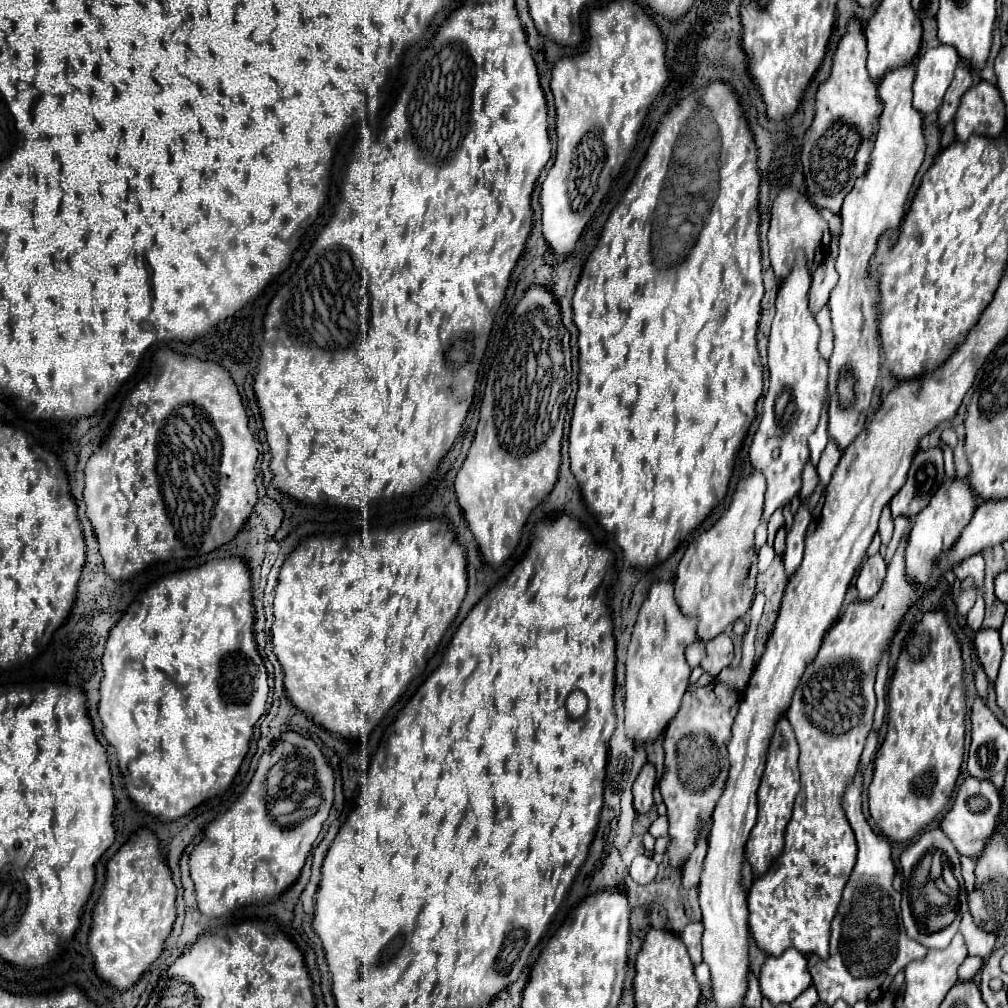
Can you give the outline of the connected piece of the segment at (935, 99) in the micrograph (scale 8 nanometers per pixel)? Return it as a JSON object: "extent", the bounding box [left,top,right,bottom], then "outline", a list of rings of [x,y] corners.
{"extent":[913,46,959,114],"outline":[[[953,46],[929,48],[917,60],[917,72],[913,82],[913,108],[921,114],[939,110],[945,90],[953,80],[953,72],[959,64],[959,54]]]}

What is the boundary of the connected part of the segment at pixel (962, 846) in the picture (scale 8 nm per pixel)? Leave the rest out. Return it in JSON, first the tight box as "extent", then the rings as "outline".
{"extent":[941,778,1001,858],"outline":[[[967,778],[961,784],[951,810],[943,816],[941,830],[953,842],[959,854],[977,858],[977,854],[983,850],[983,844],[993,834],[999,810],[1001,810],[1001,794],[995,790],[995,786],[991,782],[979,782],[975,778]]]}

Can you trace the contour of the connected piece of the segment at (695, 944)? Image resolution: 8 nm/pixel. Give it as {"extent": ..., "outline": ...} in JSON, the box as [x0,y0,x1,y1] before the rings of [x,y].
{"extent":[681,922,701,964],"outline":[[[689,922],[681,932],[681,940],[687,946],[693,964],[701,962],[701,922]]]}

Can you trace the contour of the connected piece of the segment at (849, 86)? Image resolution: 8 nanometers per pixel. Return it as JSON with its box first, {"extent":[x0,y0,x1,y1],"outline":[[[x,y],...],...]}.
{"extent":[801,20,881,212],"outline":[[[849,20],[845,36],[841,38],[829,78],[819,84],[815,94],[815,118],[805,132],[801,164],[805,170],[805,184],[809,198],[819,208],[839,212],[845,196],[853,190],[855,180],[865,172],[875,134],[877,118],[881,116],[881,98],[877,98],[877,82],[871,80],[865,68],[867,46],[859,22]]]}

